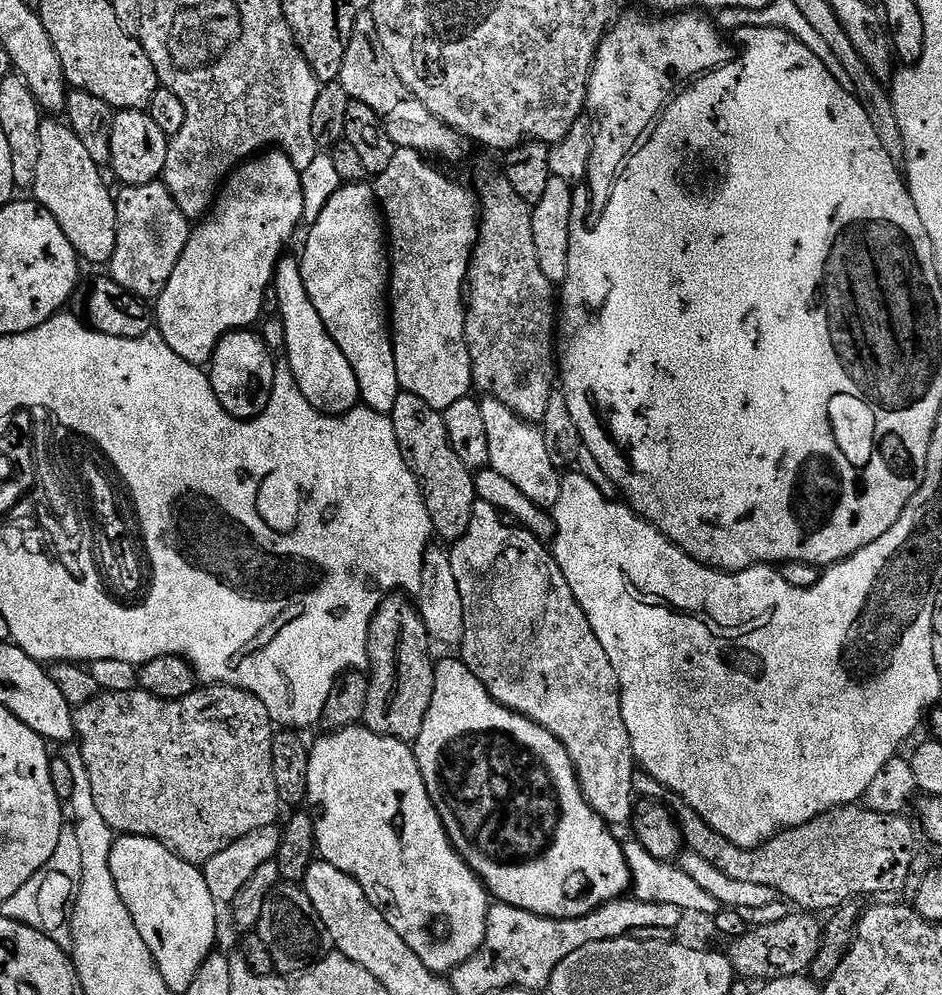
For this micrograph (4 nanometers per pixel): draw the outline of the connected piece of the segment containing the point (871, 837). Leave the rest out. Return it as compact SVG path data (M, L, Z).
M845 806L842 808L831 808L830 811L824 812L818 818L814 818L813 820L811 820L810 822L806 822L802 826L798 826L797 828L787 828L787 830L785 830L784 832L780 832L777 836L772 836L769 840L764 841L764 843L761 844L760 847L758 848L735 848L735 846L731 842L729 842L729 840L726 837L724 837L722 834L718 834L714 829L712 829L710 825L708 825L707 822L705 822L705 820L701 818L701 816L698 816L695 814L688 814L688 817L686 817L685 820L681 819L679 821L679 825L680 825L680 834L681 834L683 843L687 845L690 851L692 851L694 854L698 854L698 858L706 858L706 862L710 862L710 866L716 866L718 870L722 870L722 874L726 874L727 877L734 878L738 882L750 882L754 886L766 886L769 890L769 893L775 894L775 892L777 892L778 895L785 896L785 898L788 899L790 903L796 904L792 906L795 906L797 909L800 909L800 910L816 910L812 908L828 908L827 910L835 910L843 904L847 904L849 902L855 901L857 898L860 898L856 896L876 896L879 894L879 892L896 892L899 890L900 887L903 886L904 883L907 882L908 875L910 875L912 872L912 863L914 863L916 860L916 832L917 832L917 829L914 827L914 824L913 824L914 829L912 829L911 822L908 820L904 820L904 819L908 819L908 818L905 818L903 815L883 816L882 814L878 814L877 812L871 812L870 809L865 808L863 806Z

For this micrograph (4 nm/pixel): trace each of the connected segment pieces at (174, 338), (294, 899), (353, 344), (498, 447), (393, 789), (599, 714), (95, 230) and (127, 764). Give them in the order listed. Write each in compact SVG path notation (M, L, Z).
M268 150L245 160L224 181L214 204L202 222L191 229L186 250L182 250L170 282L166 282L162 294L154 301L154 324L162 338L166 338L166 346L178 358L201 366L211 361L218 342L227 332L251 329L261 319L264 296L272 287L276 264L286 252L284 243L295 234L300 219L306 215L300 172L287 154L279 150Z
M277 884L273 892L262 905L262 918L254 930L261 936L262 942L270 946L270 958L274 958L276 972L281 976L294 976L313 968L328 955L332 948L332 939L314 910L314 902L304 893L303 887Z
M368 182L344 184L324 208L315 213L316 221L308 232L308 241L304 244L304 256L299 257L302 270L302 282L306 284L306 294L314 302L330 338L338 342L342 354L354 366L358 378L358 390L363 407L372 408L375 412L390 414L394 402L401 394L398 382L398 366L392 353L392 333L390 331L390 263L389 249L386 247L386 228L382 223L382 213L376 203L376 192Z
M481 399L480 409L486 425L486 438L490 442L490 466L498 470L502 478L510 478L510 482L514 482L514 486L518 486L518 490L530 498L530 502L541 506L556 504L562 476L554 462L550 462L550 454L546 454L543 431L497 400Z
M363 726L343 728L337 732L321 735L321 737L316 745L314 743L311 745L308 754L307 798L307 803L313 804L311 807L315 809L316 851L319 859L338 866L338 870L342 870L356 879L358 886L362 886L366 898L370 898L370 902L384 915L386 922L390 922L390 926L394 926L398 938L402 938L402 942L406 942L406 946L410 946L410 950L414 950L414 954L422 962L422 966L426 966L431 972L437 974L451 974L455 968L465 964L482 946L482 942L486 938L486 918L490 907L490 897L483 882L476 877L476 873L470 870L470 866L456 853L456 847L450 842L442 818L426 790L426 782L420 773L415 751L405 741L395 740L389 736L379 736Z
M477 502L474 506L474 514L470 514L470 527L466 529L466 534L462 534L462 538L455 541L450 548L450 566L454 566L454 578L458 581L459 592L462 593L462 614L464 615L464 639L458 645L459 659L463 660L467 668L474 674L474 678L478 678L478 682L482 682L482 686L497 702L530 718L538 726L550 730L550 734L554 734L554 738L558 738L558 742L562 742L566 754L570 754L570 762L574 766L586 802L601 816L605 824L617 826L616 824L624 824L627 820L629 823L634 816L632 779L638 770L638 765L630 746L630 734L626 734L626 722L622 722L618 674L614 674L614 666L610 666L610 658L606 658L606 650L602 650L602 642L598 642L586 614L578 606L562 570L557 566L545 541L526 528L513 526L511 523L504 524L503 519L505 520L505 517L492 504Z
M44 118L40 121L38 142L42 142L42 151L38 157L38 174L32 183L34 199L54 214L54 222L62 226L62 234L70 238L70 246L74 246L81 261L107 265L116 245L114 192L108 189L100 173L103 172L101 165L96 164L82 142L78 142L78 134L74 134L67 123L60 121L59 124L56 120L59 119Z
M200 686L177 700L163 700L141 690L101 692L75 709L74 715L75 739L90 774L94 803L113 833L154 838L178 858L203 866L230 842L281 819L272 765L274 721L254 694L223 686Z

